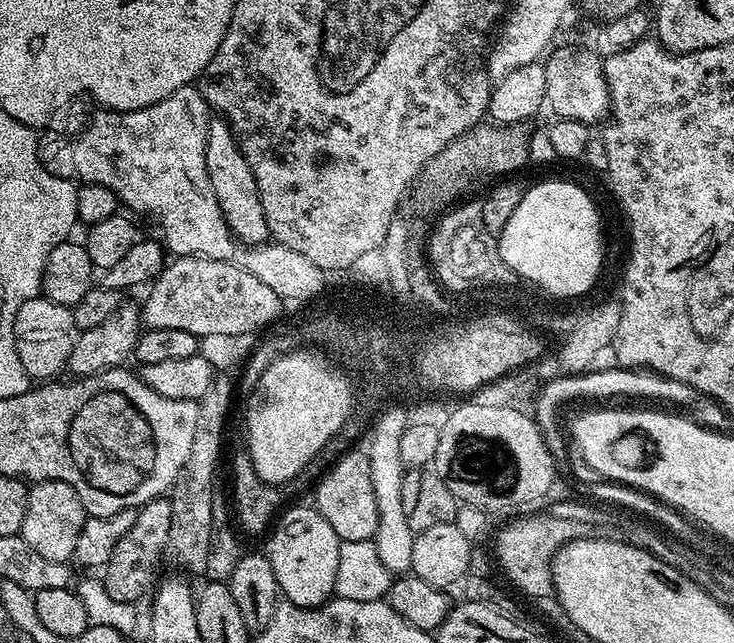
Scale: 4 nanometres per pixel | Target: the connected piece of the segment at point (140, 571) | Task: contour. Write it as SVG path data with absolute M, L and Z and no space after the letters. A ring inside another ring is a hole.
M161 498L146 502L136 513L134 526L122 536L118 546L114 546L114 554L110 554L110 562L102 569L102 581L107 594L125 606L131 606L135 600L147 597L157 583L156 567L166 556L168 539L170 538L171 499Z

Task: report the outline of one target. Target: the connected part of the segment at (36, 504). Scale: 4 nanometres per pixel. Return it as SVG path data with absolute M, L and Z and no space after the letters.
M42 480L27 489L26 518L22 518L18 535L34 554L42 554L50 562L68 564L75 557L78 534L82 534L85 519L82 498L78 498L74 486L61 480Z

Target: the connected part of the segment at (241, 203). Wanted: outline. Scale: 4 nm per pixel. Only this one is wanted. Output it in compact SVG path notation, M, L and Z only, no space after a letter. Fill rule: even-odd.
M223 118L208 121L206 170L210 174L210 186L214 186L214 198L218 198L218 206L233 237L245 246L265 243L269 239L266 214L262 214L262 198L258 194L254 174L246 163L242 150L238 150L232 127Z

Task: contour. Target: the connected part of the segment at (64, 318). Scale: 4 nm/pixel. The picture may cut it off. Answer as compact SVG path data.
M43 294L22 302L14 318L14 346L29 378L36 382L48 382L59 377L56 375L65 371L81 331L74 322L71 308L58 306L58 302L50 302Z

